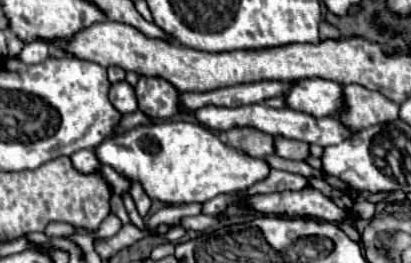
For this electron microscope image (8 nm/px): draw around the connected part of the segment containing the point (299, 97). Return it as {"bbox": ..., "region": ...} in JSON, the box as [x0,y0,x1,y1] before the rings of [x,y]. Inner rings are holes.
{"bbox":[284,78,342,118],"region":[[[326,78],[294,80],[292,88],[284,94],[284,102],[292,110],[300,110],[300,112],[312,114],[316,118],[334,116],[334,114],[340,114],[340,110],[342,110],[342,86],[338,82],[332,82],[332,80],[326,80]]]}

